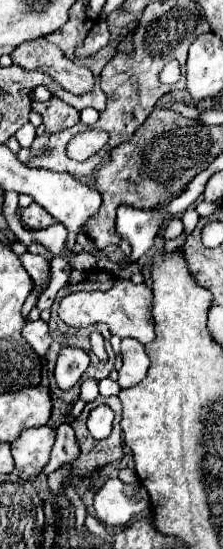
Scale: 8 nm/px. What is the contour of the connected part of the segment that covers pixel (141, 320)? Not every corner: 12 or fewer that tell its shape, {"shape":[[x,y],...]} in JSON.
{"shape":[[117,279],[109,291],[59,303],[69,327],[107,323],[111,335],[155,339],[145,283]]}

